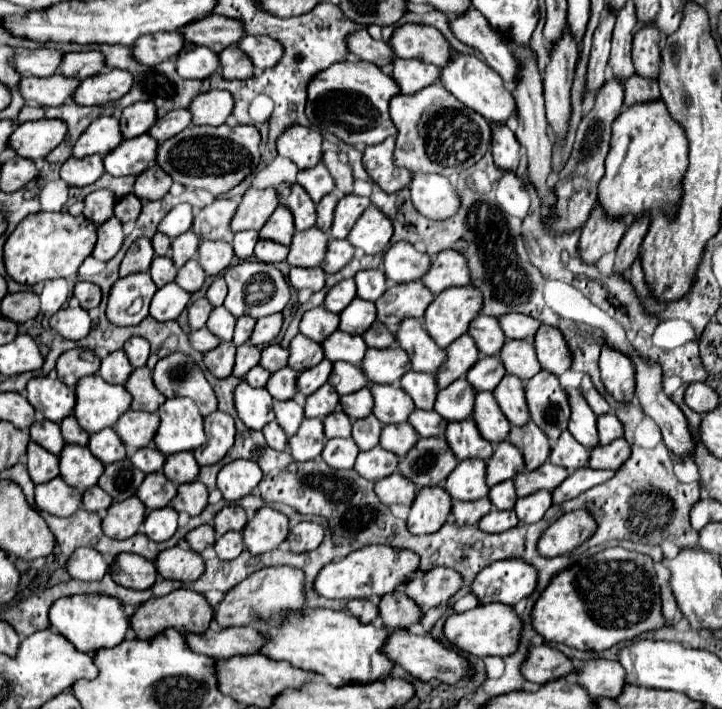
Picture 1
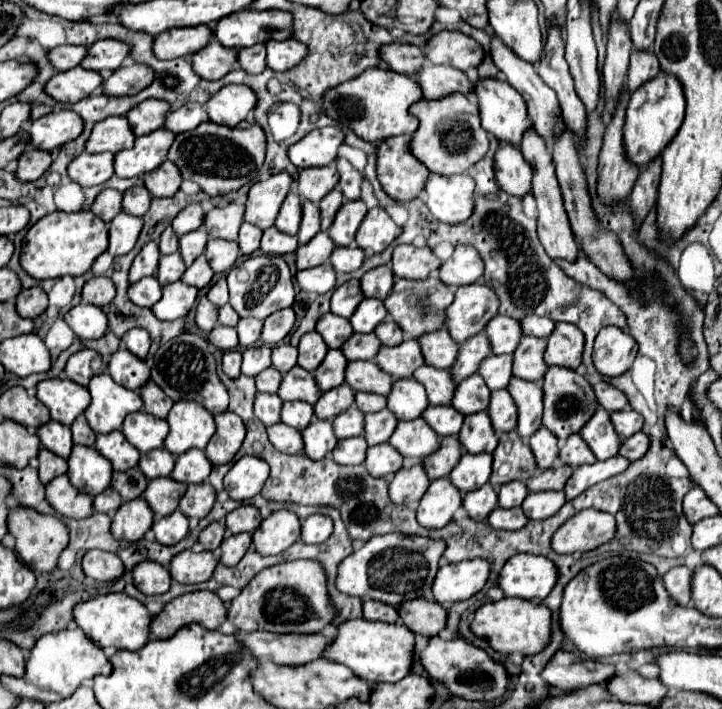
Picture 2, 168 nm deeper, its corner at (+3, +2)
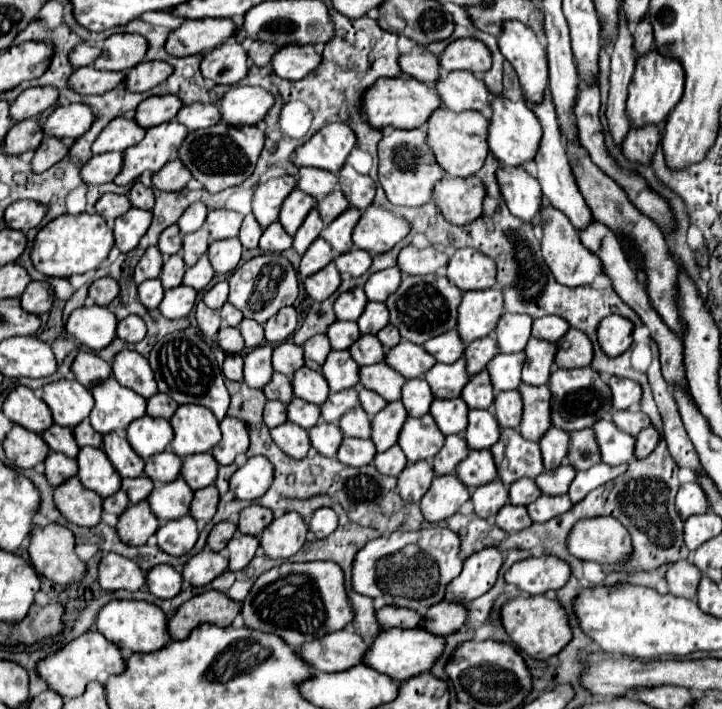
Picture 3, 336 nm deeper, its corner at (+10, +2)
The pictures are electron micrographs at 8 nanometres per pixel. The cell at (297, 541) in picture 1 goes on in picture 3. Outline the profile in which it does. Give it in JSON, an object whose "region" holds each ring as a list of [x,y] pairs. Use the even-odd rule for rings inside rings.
{"region":[[[319,508],[315,510],[311,522],[309,522],[309,530],[317,536],[317,538],[327,538],[329,534],[333,534],[337,528],[337,514],[331,508]]]}

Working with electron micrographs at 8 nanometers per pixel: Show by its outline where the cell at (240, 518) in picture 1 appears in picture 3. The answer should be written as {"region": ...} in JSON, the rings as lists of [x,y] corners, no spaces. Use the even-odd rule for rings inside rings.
{"region":[[[253,504],[253,506],[245,508],[239,516],[239,532],[259,536],[263,532],[263,528],[267,528],[271,522],[273,522],[273,510]]]}

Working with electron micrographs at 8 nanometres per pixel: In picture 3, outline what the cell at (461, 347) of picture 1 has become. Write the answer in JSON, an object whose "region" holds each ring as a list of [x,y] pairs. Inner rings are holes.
{"region":[[[485,336],[485,338],[479,338],[479,340],[471,342],[465,348],[465,358],[467,358],[469,374],[475,376],[481,370],[485,370],[485,366],[489,364],[489,360],[493,356],[497,356],[497,354],[499,354],[499,346],[497,346],[497,340],[491,338],[491,336]]]}

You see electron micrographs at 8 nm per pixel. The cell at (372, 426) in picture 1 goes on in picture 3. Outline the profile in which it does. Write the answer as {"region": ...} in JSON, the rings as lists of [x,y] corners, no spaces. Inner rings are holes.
{"region":[[[401,402],[387,404],[375,418],[373,418],[373,434],[371,440],[377,446],[377,452],[385,452],[393,444],[397,444],[399,432],[407,420],[407,410]]]}

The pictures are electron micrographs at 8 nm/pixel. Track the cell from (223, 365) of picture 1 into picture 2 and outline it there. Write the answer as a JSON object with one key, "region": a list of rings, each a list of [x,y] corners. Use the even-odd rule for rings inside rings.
{"region":[[[238,350],[224,352],[224,356],[222,356],[222,370],[224,370],[224,374],[230,376],[230,378],[240,376],[240,362],[242,362],[242,354]]]}

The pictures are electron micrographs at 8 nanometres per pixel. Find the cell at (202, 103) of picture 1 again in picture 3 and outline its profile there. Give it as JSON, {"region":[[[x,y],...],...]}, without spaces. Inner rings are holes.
{"region":[[[233,86],[221,100],[221,116],[233,126],[255,126],[273,108],[275,96],[259,86]]]}

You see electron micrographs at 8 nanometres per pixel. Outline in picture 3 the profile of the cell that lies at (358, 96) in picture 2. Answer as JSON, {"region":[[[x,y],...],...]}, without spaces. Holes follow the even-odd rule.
{"region":[[[389,78],[389,80],[379,80],[369,92],[365,92],[365,104],[363,110],[367,112],[367,120],[371,124],[377,124],[377,128],[405,128],[413,130],[423,126],[429,116],[441,106],[441,98],[435,90],[435,86],[419,82],[415,78]]]}

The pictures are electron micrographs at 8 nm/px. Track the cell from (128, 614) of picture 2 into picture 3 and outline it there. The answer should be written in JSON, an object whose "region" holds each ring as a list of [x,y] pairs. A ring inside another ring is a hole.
{"region":[[[113,600],[109,602],[97,616],[95,628],[111,642],[115,642],[125,654],[135,652],[157,652],[165,648],[171,642],[169,628],[167,628],[167,616],[165,612],[149,602],[139,600]]]}

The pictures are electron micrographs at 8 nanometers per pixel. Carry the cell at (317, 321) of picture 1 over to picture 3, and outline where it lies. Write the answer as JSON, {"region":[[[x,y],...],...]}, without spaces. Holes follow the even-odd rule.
{"region":[[[337,320],[335,324],[329,326],[327,336],[331,340],[333,350],[347,350],[361,336],[361,332],[357,328],[357,322],[341,322],[341,320]]]}

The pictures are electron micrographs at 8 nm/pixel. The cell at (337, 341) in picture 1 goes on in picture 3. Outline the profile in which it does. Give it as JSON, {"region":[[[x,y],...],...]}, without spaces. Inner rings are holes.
{"region":[[[361,336],[361,340],[357,340],[357,344],[353,344],[353,348],[349,348],[353,360],[359,366],[371,366],[377,362],[385,360],[385,350],[383,344],[379,342],[377,336]]]}

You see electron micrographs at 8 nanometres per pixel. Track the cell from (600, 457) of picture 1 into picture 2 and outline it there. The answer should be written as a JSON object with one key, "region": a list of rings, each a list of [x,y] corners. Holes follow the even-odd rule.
{"region":[[[636,432],[634,436],[622,440],[618,454],[624,456],[624,458],[628,458],[630,462],[632,462],[632,460],[638,460],[638,458],[642,458],[642,456],[646,454],[648,442],[650,442],[650,440],[648,440],[648,436],[646,436],[644,432]]]}

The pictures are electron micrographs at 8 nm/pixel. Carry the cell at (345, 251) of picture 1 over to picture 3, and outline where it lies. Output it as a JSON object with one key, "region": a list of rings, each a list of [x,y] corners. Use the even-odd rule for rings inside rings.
{"region":[[[351,250],[335,258],[335,264],[341,274],[349,274],[357,278],[357,276],[363,276],[371,268],[371,254],[365,250]]]}

